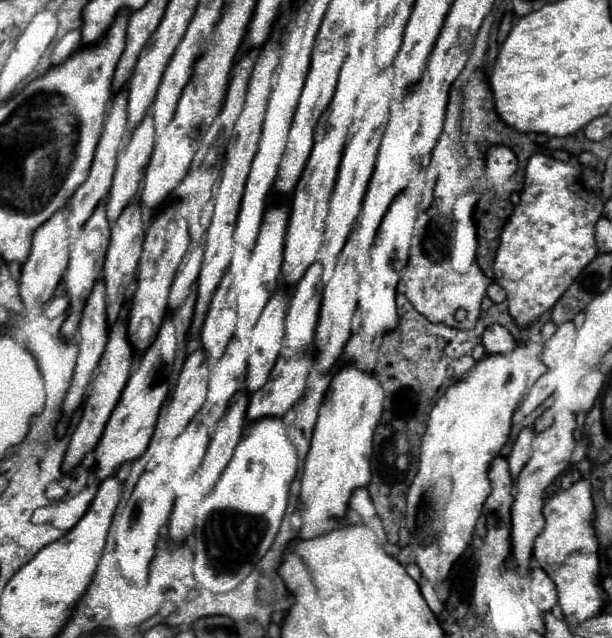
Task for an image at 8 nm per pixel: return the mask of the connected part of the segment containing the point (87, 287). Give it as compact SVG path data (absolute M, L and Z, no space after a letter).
M103 199L93 215L85 221L85 225L81 227L77 239L73 241L71 245L71 257L69 257L69 267L67 267L67 275L63 277L65 285L67 285L67 293L71 297L71 315L69 319L63 323L63 335L65 337L73 337L75 331L77 331L77 323L79 323L79 315L83 311L83 305L85 305L85 299L89 297L91 293L91 287L93 283L101 277L101 271L103 271L103 259L105 259L105 251L109 247L109 235L111 235L111 225L107 221L107 215L105 215L105 203L107 199Z

